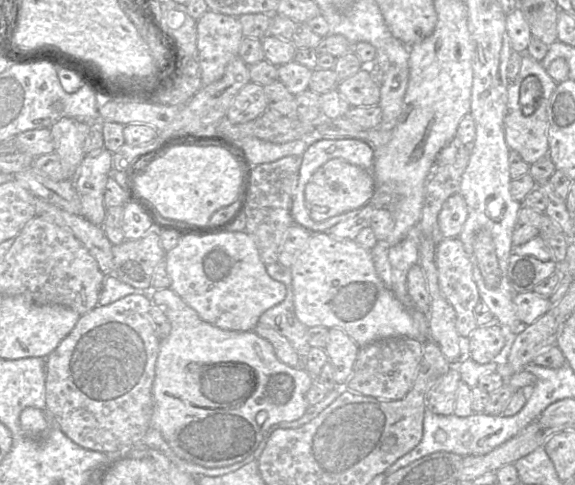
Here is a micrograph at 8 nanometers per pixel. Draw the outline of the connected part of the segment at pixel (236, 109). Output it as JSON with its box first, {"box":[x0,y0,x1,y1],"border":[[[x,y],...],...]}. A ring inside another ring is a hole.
{"box":[226,83,268,124],"border":[[[247,83],[234,97],[226,117],[233,124],[246,123],[254,120],[268,110],[268,102],[264,86]]]}

